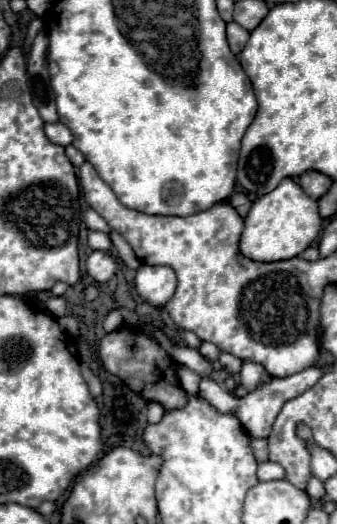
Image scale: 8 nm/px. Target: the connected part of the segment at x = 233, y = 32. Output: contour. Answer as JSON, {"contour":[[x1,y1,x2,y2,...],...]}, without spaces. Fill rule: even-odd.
{"contour":[[230,22,228,28,226,28,226,34,228,34,228,44,230,44,230,50,234,54,240,54,242,48,246,46,246,40,250,36,248,30,244,30,242,26,238,26,236,22]]}

